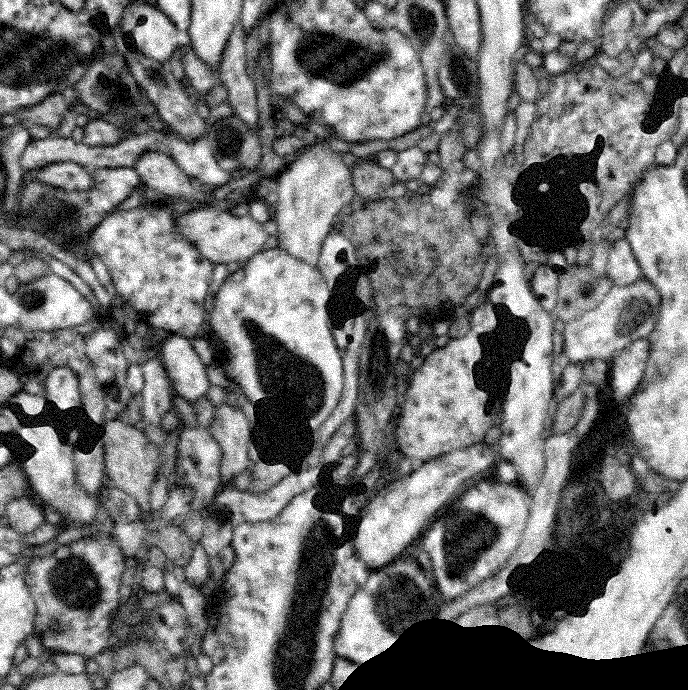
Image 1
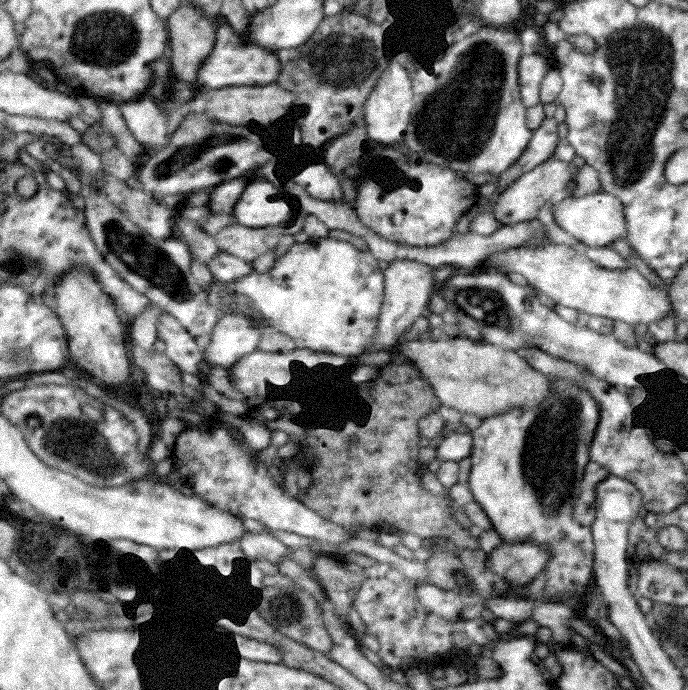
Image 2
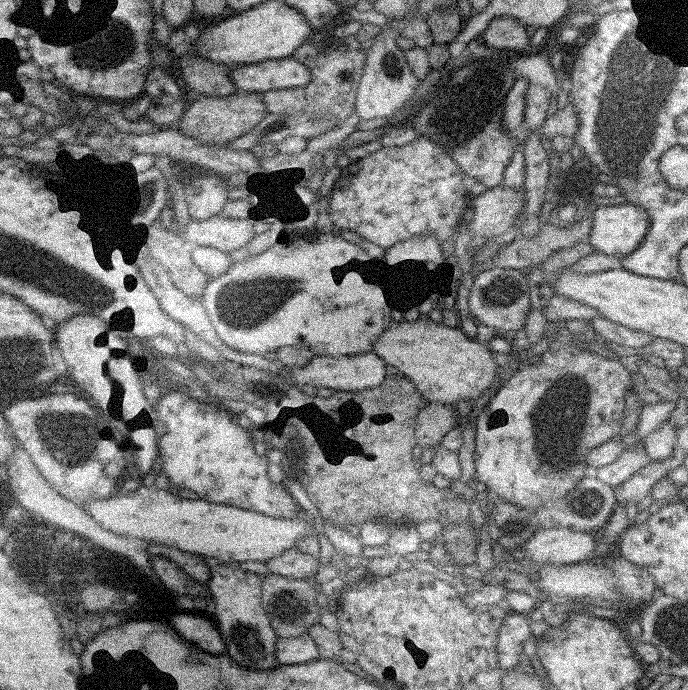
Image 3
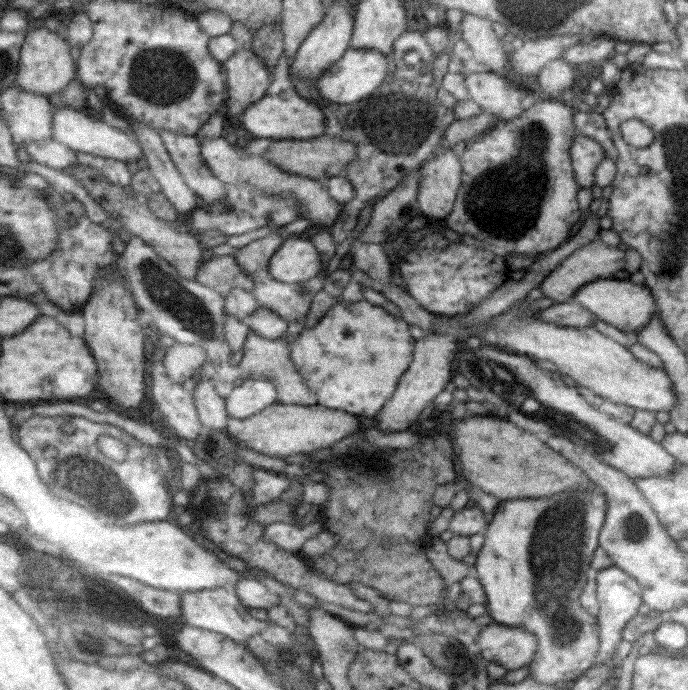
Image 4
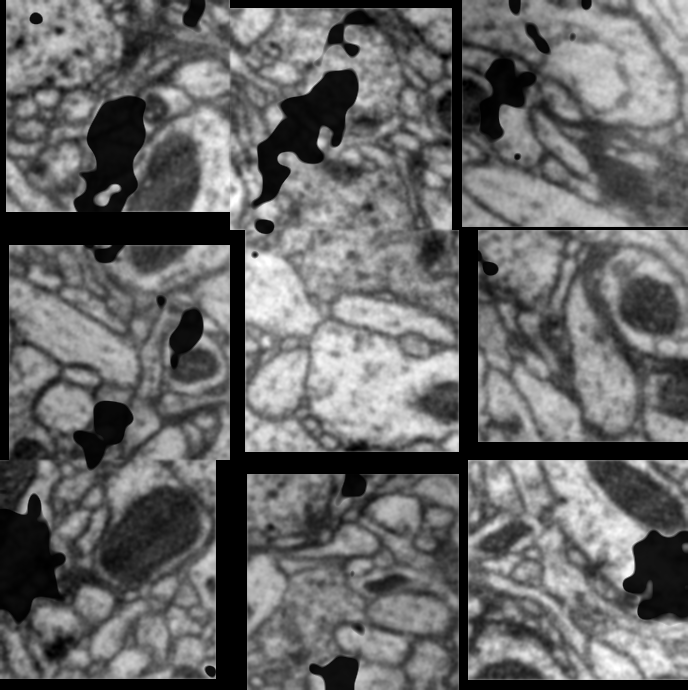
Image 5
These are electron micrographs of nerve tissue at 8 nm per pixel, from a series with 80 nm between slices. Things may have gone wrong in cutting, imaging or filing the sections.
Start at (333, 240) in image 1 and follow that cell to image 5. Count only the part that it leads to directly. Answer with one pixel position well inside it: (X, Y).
(394, 319)

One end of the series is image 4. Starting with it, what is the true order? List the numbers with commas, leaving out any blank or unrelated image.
4, 2, 5, 3, 1

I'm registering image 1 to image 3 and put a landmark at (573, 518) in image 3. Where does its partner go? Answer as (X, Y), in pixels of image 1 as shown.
(439, 27)

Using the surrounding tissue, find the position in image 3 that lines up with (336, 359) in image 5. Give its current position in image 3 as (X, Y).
(361, 318)

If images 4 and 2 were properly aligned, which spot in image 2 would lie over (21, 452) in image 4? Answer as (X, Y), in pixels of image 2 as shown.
(4, 425)

